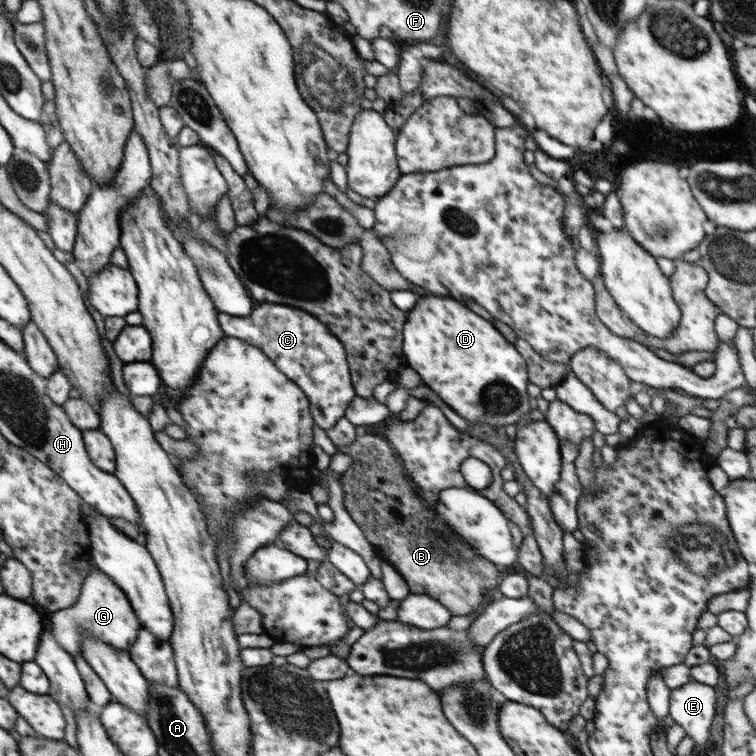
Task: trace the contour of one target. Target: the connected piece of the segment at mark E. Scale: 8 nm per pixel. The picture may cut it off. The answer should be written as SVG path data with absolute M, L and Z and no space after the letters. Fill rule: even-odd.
M692 681L672 689L669 695L669 714L693 738L696 755L707 747L710 726L716 716L714 688Z

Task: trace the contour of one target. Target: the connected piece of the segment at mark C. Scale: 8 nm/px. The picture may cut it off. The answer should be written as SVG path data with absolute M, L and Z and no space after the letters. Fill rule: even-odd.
M258 302L250 316L218 313L225 336L234 336L258 347L280 368L280 372L300 387L309 400L310 413L316 425L332 428L344 417L346 407L355 393L346 349L323 322L302 309L288 305Z

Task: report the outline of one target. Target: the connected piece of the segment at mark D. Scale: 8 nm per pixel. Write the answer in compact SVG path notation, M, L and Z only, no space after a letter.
M421 297L406 312L403 353L412 367L454 412L466 421L505 427L531 412L527 364L516 347L488 320L453 298Z

